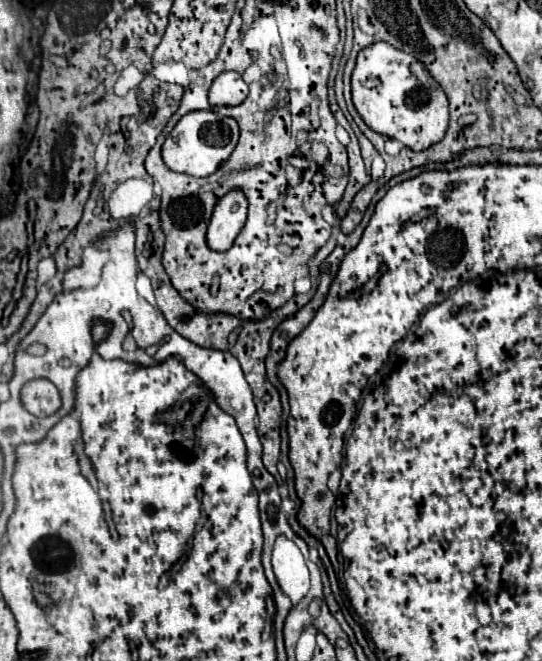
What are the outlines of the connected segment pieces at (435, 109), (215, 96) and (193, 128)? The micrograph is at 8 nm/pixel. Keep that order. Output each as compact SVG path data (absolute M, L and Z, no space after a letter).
M380 41L370 49L362 49L352 73L352 101L364 123L376 133L396 139L412 151L424 151L442 141L448 129L448 101L444 91L432 81L432 87L420 85L412 73L416 59L392 45Z
M236 71L220 73L208 91L208 101L212 107L240 105L246 97L248 97L248 85Z
M190 111L170 131L162 145L162 159L168 169L188 173L192 177L212 175L234 151L238 143L238 125L234 119L220 119L214 111Z

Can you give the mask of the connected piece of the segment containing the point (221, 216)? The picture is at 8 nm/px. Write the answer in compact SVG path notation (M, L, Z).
M238 189L230 191L226 197L218 201L206 235L206 243L212 251L222 253L232 247L234 239L238 237L240 229L246 223L246 209L248 209L248 201L244 193Z

